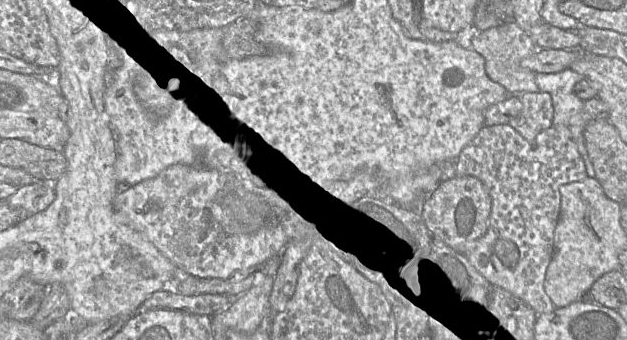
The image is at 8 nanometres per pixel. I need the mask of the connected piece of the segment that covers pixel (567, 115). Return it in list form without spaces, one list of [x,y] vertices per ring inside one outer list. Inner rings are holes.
[[[566,69],[557,73],[537,73],[535,82],[541,92],[551,95],[554,109],[553,125],[564,125],[569,128],[585,163],[587,175],[594,178],[595,171],[584,140],[585,127],[593,118],[585,111],[584,101],[573,91],[575,84],[583,79],[581,74]]]

